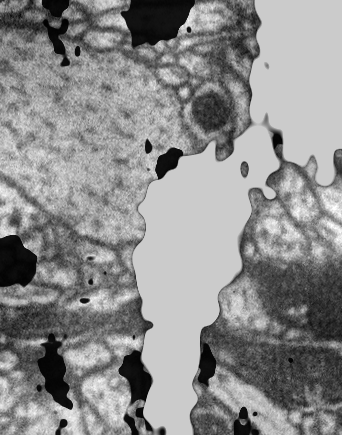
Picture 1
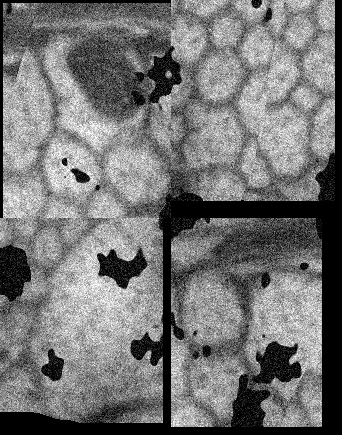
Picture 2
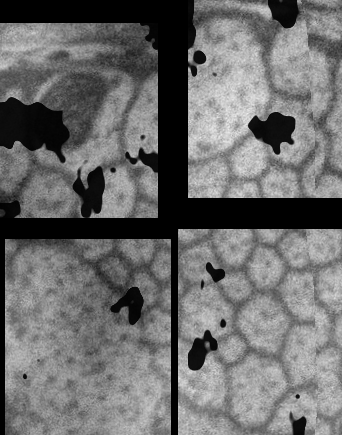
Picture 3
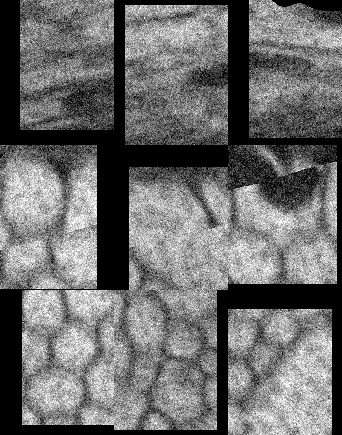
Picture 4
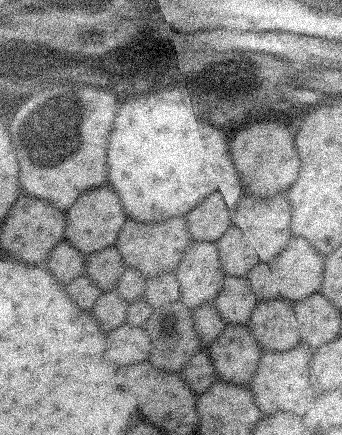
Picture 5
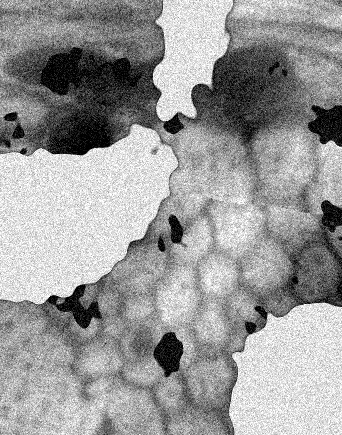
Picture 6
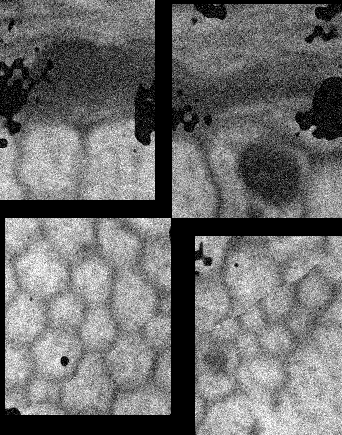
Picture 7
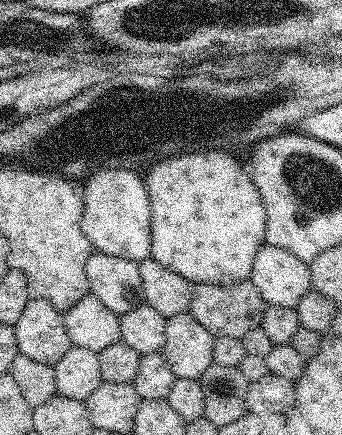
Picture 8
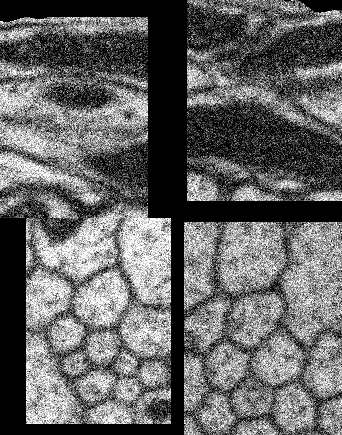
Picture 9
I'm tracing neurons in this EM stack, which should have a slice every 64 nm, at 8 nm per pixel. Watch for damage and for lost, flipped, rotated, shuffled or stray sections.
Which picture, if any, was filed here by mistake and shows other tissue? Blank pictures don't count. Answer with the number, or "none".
1

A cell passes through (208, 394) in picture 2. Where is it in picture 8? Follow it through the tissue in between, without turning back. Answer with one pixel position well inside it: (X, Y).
(118, 283)

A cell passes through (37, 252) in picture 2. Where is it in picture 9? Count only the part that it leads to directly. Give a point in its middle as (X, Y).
(95, 385)

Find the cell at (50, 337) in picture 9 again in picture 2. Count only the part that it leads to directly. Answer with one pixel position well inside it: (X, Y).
(107, 210)

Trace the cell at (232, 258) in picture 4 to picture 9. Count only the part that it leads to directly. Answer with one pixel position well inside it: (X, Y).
(99, 304)

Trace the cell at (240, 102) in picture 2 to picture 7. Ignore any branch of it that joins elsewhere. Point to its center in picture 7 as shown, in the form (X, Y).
(131, 358)

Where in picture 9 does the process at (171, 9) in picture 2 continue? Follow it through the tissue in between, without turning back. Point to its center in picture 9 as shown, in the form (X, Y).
(329, 370)

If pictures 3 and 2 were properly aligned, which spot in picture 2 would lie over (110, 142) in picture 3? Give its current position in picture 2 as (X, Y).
(67, 117)

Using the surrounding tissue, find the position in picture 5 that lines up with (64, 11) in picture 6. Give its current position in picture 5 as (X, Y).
(24, 4)

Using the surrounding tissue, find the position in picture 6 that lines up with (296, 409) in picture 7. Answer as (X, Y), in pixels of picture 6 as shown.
(62, 401)

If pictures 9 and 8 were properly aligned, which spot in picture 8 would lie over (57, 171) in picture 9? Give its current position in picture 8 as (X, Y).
(275, 128)

